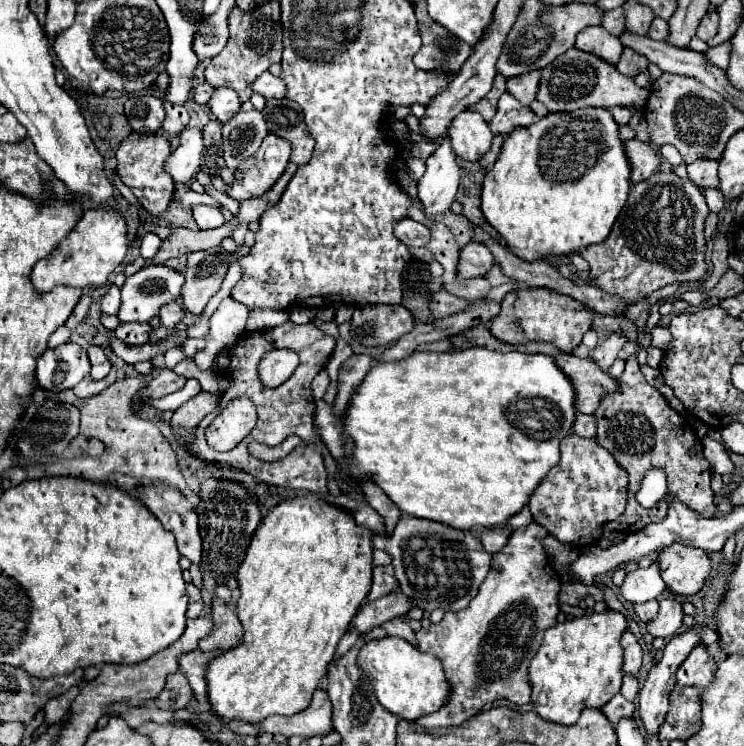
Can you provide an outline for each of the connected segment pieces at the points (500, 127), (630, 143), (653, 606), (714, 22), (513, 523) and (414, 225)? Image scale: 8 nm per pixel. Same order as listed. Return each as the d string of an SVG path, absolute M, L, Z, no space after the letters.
M504 92L498 102L498 112L488 124L494 134L508 136L516 126L530 126L534 122L538 122L538 116L532 108L520 104L510 92Z
M636 138L626 140L626 154L630 154L630 164L634 166L634 176L632 176L634 184L656 174L660 168L660 162L662 162L662 158L654 146L650 146L648 142L640 142Z
M650 600L646 604L636 604L634 610L636 610L636 614L638 614L638 618L642 622L652 622L654 616L658 614L658 602L656 600Z
M710 12L706 18L702 18L696 36L704 42L708 42L710 38L714 38L718 34L718 12Z
M524 508L522 512L514 514L514 516L508 520L508 528L510 528L510 530L518 530L518 528L530 524L530 522L532 522L532 516L530 516L530 512Z
M404 218L394 226L394 234L406 244L406 246L426 246L430 240L430 230L422 226L420 222L412 218Z

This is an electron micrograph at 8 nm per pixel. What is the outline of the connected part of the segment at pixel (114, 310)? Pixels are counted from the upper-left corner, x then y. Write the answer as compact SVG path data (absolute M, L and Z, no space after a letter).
M110 286L108 294L102 298L102 312L104 312L104 314L112 314L112 316L118 314L120 302L122 302L122 298L120 298L120 290L118 290L116 286Z

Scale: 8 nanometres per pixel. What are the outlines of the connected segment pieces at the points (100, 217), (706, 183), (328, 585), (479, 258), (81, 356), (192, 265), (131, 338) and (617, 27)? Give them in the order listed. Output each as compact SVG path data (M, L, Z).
M90 208L82 214L60 246L34 266L30 282L38 294L46 294L56 286L98 290L108 282L108 276L124 260L126 250L128 240L124 218L114 208Z
M696 160L688 164L690 180L700 188L716 188L718 186L718 160Z
M304 492L300 496L292 496L292 498L286 498L282 500L278 506L270 508L270 512L262 518L262 522L258 524L254 536L252 536L252 542L248 546L248 552L246 552L246 558L238 570L238 584L240 584L240 600L236 604L236 614L244 626L244 640L240 646L224 652L222 656L218 656L214 662L210 662L208 666L208 694L210 694L210 704L214 708L214 712L224 720L224 722L230 722L232 718L238 718L238 720L244 720L244 722L258 722L258 720L264 720L272 714L282 714L282 716L290 716L290 714L296 714L300 710L304 710L312 698L312 690L318 686L320 678L326 674L326 668L328 664L332 662L334 658L334 652L336 652L336 646L340 642L340 638L346 634L354 614L358 612L358 608L362 606L362 602L366 600L368 592L370 592L370 578L372 578L372 570L374 570L374 562L372 562L372 552L374 552L374 546L372 546L372 532L358 526L354 522L354 516L344 510L344 508L338 508L322 498L318 498L316 494L312 492Z
M470 242L460 252L460 264L458 274L462 278L476 278L484 276L494 266L494 256L488 246L482 242Z
M68 342L56 348L48 348L36 366L38 386L48 392L60 392L74 388L90 372L88 354L82 346Z
M192 252L184 270L186 282L182 286L184 308L192 314L200 314L208 300L220 290L228 272L228 252Z
M120 324L116 330L114 330L114 336L120 338L122 342L130 344L130 346L138 346L138 344L146 344L150 338L150 326L148 324Z
M614 8L610 12L604 14L604 20L602 20L602 26L614 34L614 36L620 36L620 30L624 28L626 24L626 18L624 18L624 8Z

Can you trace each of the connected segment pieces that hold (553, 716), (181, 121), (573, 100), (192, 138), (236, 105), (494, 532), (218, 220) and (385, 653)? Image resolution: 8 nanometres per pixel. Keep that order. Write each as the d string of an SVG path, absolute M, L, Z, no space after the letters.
M616 610L572 618L546 630L542 646L530 664L532 702L536 704L536 712L546 720L570 726L584 708L602 708L616 696L622 686L620 638L624 630L628 630L628 622L624 614Z
M166 102L164 106L166 106L166 120L162 130L170 136L178 136L188 126L188 120L190 120L188 110L184 106L174 106L170 102Z
M568 50L566 54L558 56L542 70L540 90L536 98L548 108L548 112L572 112L578 108L598 106L598 108L614 108L614 106L636 106L644 108L650 90L640 88L634 84L632 76L618 72L618 68L596 54L582 52L582 50Z
M186 128L180 134L178 148L166 160L166 172L178 184L186 184L200 168L200 158L204 150L204 134L202 128Z
M216 88L214 96L210 98L210 106L220 122L230 122L234 114L240 112L240 98L230 88Z
M494 526L494 528L484 528L482 530L482 546L486 548L486 552L496 554L502 550L502 546L508 542L508 534L506 534L506 526Z
M192 206L194 212L194 220L198 224L198 228L206 230L206 228L220 228L224 224L224 216L216 206Z
M396 636L370 640L358 654L358 666L368 676L378 702L398 718L416 720L442 706L448 698L448 682L442 664L432 654L422 654L410 642Z

